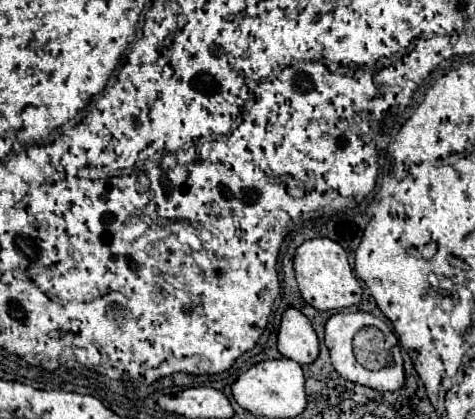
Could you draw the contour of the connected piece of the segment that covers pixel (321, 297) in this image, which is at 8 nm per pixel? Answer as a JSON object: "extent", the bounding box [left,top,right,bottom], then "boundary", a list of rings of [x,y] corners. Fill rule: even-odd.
{"extent":[293,237,361,311],"boundary":[[[315,237],[315,239],[303,241],[295,251],[293,269],[295,269],[297,285],[303,299],[319,311],[343,309],[343,307],[357,305],[361,301],[361,283],[347,261],[345,249],[333,239]]]}

